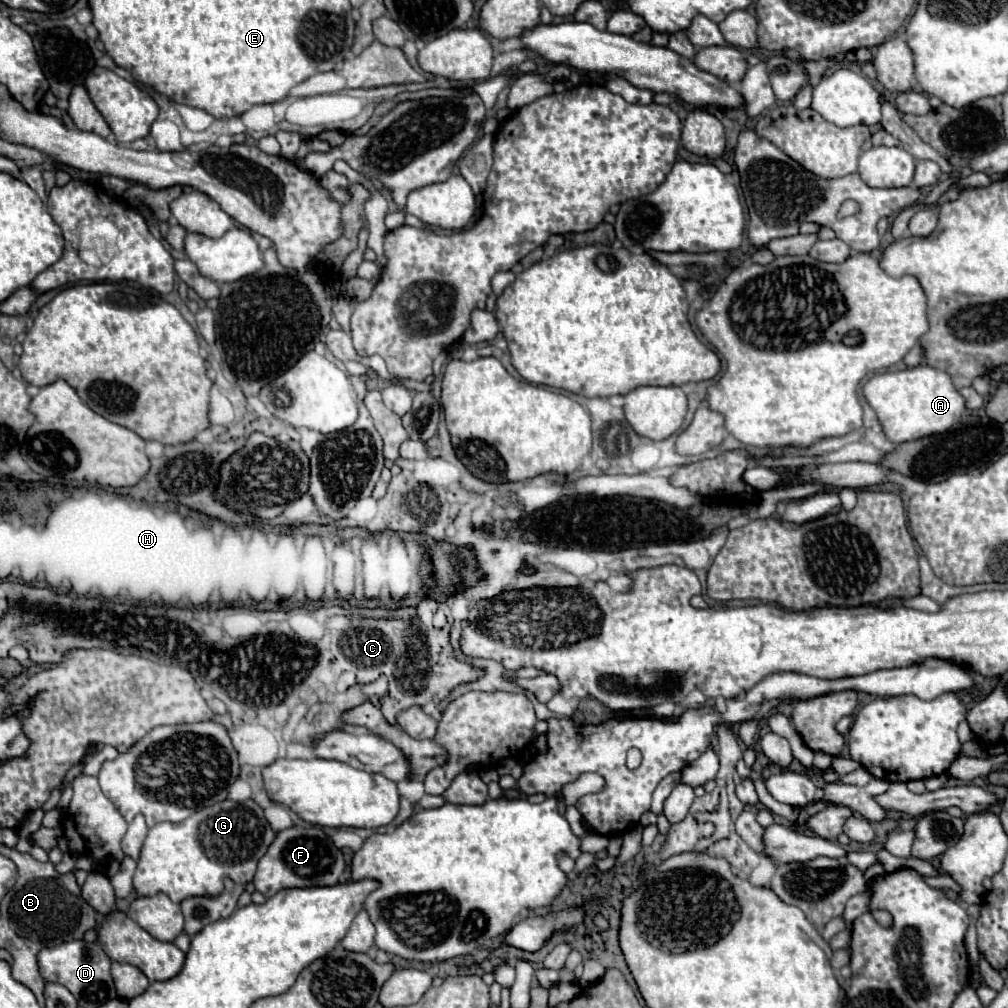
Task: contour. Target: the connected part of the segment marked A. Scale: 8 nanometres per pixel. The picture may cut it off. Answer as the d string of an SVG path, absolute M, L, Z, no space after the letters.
M918 365L904 371L878 373L866 381L864 397L876 411L886 437L894 443L904 443L926 435L944 433L946 429L952 429L954 423L966 411L966 399L954 387L952 377L946 371L934 369L930 365Z

